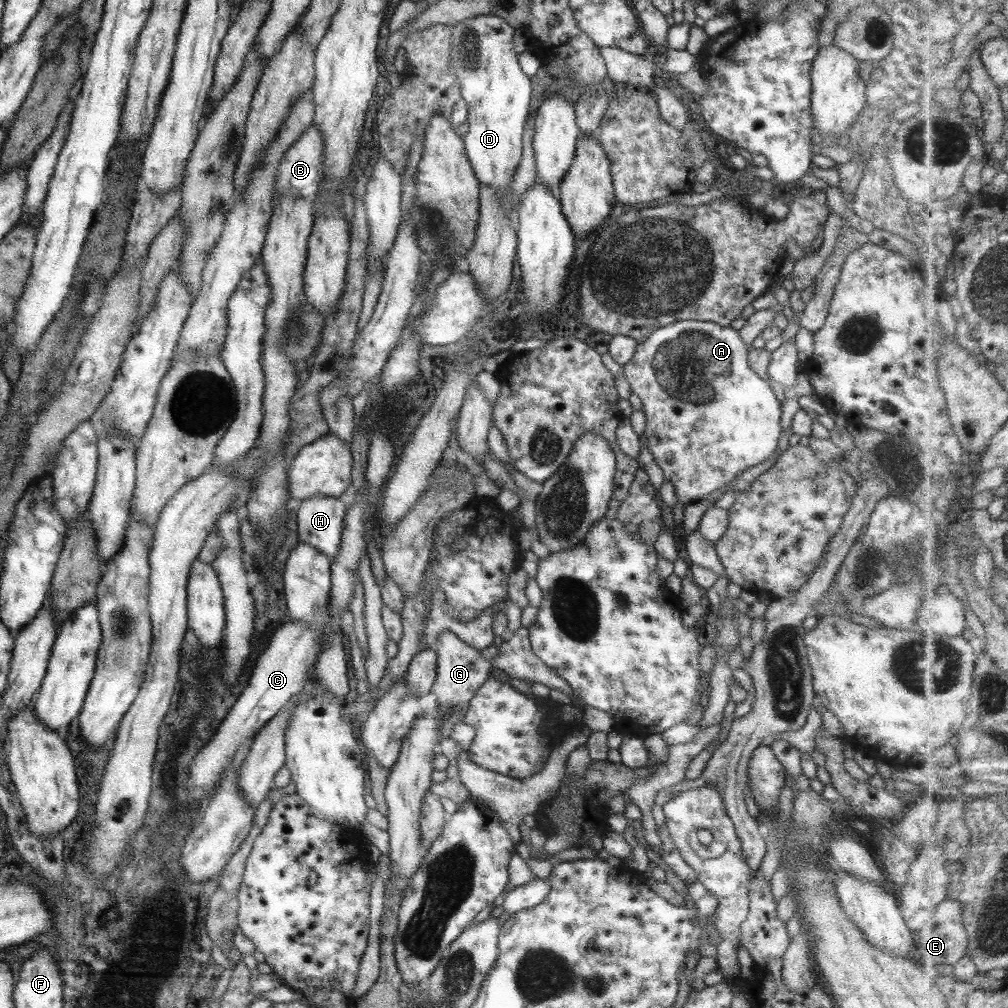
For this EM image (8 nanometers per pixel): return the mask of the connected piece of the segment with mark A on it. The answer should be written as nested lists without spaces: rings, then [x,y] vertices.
[[[695,319],[680,320],[652,330],[647,338],[635,346],[635,352],[631,354],[631,361],[620,366],[621,373],[628,382],[631,393],[640,398],[642,404],[640,408],[643,409],[643,416],[645,417],[645,430],[642,435],[647,440],[647,450],[649,450],[655,464],[661,468],[665,482],[669,482],[675,488],[675,494],[677,494],[677,500],[680,504],[702,499],[717,488],[725,486],[743,470],[763,462],[777,448],[777,438],[781,434],[781,426],[779,425],[781,408],[779,408],[779,402],[769,387],[769,380],[759,378],[747,365],[748,350],[748,345],[743,342],[739,332],[731,327],[719,326],[715,322],[699,322]]]

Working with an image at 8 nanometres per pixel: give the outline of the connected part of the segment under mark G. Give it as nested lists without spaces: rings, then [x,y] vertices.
[[[443,630],[437,636],[432,649],[437,656],[437,664],[436,677],[430,692],[437,697],[435,710],[438,710],[439,737],[445,739],[451,735],[451,729],[455,723],[465,722],[464,713],[468,707],[468,701],[475,693],[475,689],[487,680],[492,666],[489,661],[481,657],[478,650],[467,646],[449,630]]]

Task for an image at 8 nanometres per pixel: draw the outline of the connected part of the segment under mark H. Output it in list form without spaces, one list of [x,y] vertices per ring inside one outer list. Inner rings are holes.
[[[311,494],[292,505],[295,508],[296,538],[319,550],[328,562],[336,558],[345,506],[337,498]]]

